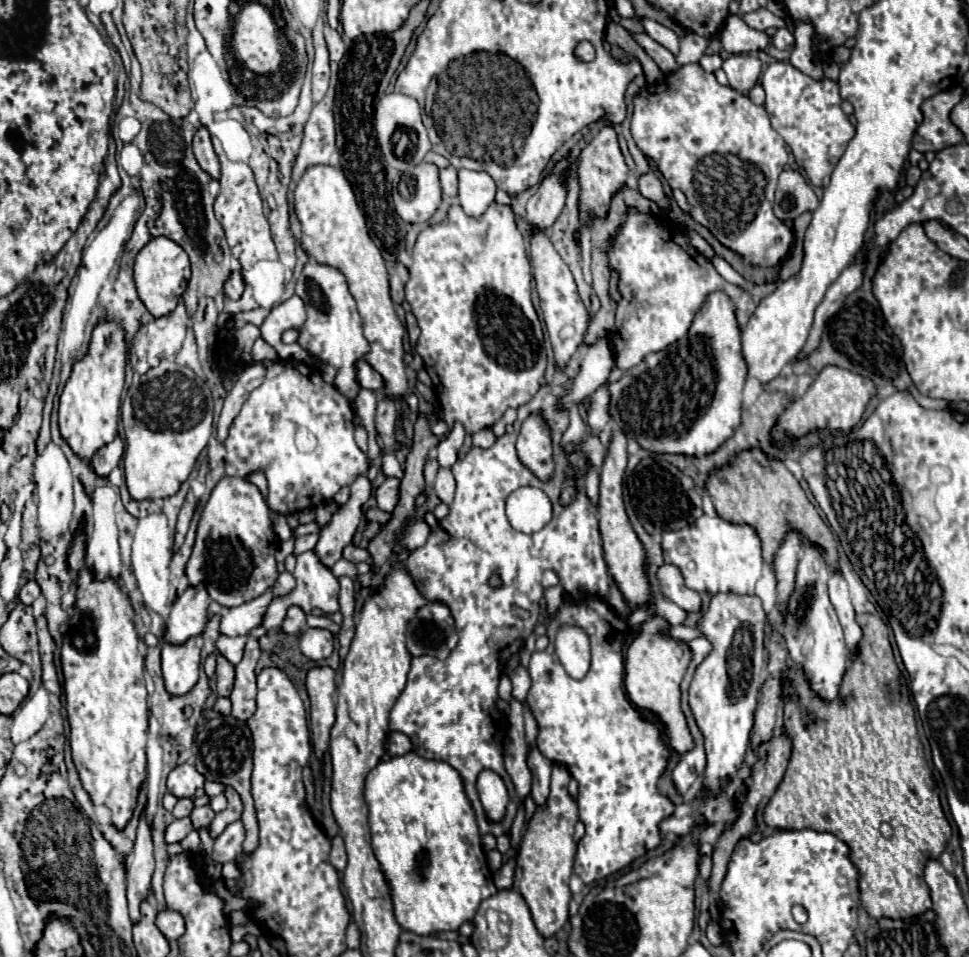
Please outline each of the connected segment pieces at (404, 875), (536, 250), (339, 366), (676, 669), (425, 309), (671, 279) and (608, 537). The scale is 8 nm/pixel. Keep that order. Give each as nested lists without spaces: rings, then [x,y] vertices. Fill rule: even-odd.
[[[410,751],[402,757],[378,763],[368,773],[364,799],[370,809],[372,845],[376,845],[372,849],[390,885],[394,915],[400,927],[418,935],[436,935],[442,931],[458,931],[462,923],[472,921],[478,905],[498,889],[492,883],[492,871],[484,857],[476,813],[466,797],[460,773],[446,761],[430,761]]]
[[[532,229],[526,235],[528,243],[530,243],[530,253],[534,257],[534,279],[536,279],[536,291],[540,297],[540,307],[542,307],[542,315],[544,315],[544,323],[550,335],[550,343],[554,349],[554,361],[558,365],[558,369],[566,369],[570,357],[576,353],[578,345],[584,341],[584,333],[588,329],[588,311],[576,291],[576,283],[572,279],[572,273],[568,269],[568,265],[562,261],[562,257],[556,253],[556,249],[552,247],[548,235],[544,231],[536,231]]]
[[[308,261],[304,265],[302,275],[298,277],[296,295],[304,301],[306,315],[308,315],[306,323],[300,329],[298,345],[310,355],[318,357],[320,361],[336,369],[334,387],[348,399],[350,407],[354,409],[354,403],[360,391],[360,385],[356,379],[356,361],[364,359],[364,355],[370,351],[370,345],[362,333],[362,321],[356,311],[356,303],[348,291],[344,275],[336,271],[334,267]]]
[[[654,617],[640,625],[638,637],[632,641],[626,653],[626,693],[630,701],[638,709],[648,709],[658,715],[658,719],[664,723],[664,731],[670,739],[672,749],[686,753],[694,749],[694,737],[688,729],[686,717],[682,715],[680,707],[680,681],[684,677],[684,671],[690,663],[690,651],[686,643],[672,641],[668,637],[660,637],[660,629],[668,627],[662,619]]]
[[[454,203],[448,209],[448,217],[442,223],[434,223],[428,225],[420,235],[418,241],[414,245],[414,255],[412,255],[412,265],[410,265],[410,279],[406,283],[406,301],[410,303],[410,309],[414,313],[414,317],[418,319],[418,327],[420,327],[420,337],[418,337],[418,345],[416,345],[416,353],[422,357],[424,361],[424,369],[432,379],[432,389],[438,397],[440,403],[440,415],[442,421],[452,429],[454,423],[462,423],[468,435],[474,435],[482,429],[490,429],[494,427],[494,423],[504,415],[506,409],[518,409],[522,405],[526,405],[530,401],[530,397],[534,397],[534,393],[538,393],[540,385],[542,385],[542,377],[546,371],[546,351],[544,351],[544,337],[542,337],[542,325],[538,321],[538,315],[534,311],[532,305],[532,297],[530,297],[530,281],[532,281],[532,271],[530,271],[530,261],[528,261],[528,253],[526,253],[526,245],[524,245],[524,237],[516,227],[516,217],[510,205],[500,205],[500,203],[492,203],[488,207],[488,211],[482,217],[470,217],[464,213],[464,209]]]
[[[628,211],[626,223],[620,227],[610,251],[610,269],[620,273],[622,301],[616,309],[616,327],[610,335],[616,367],[626,371],[638,365],[648,353],[656,353],[686,337],[690,323],[702,307],[708,293],[726,291],[740,305],[746,305],[746,291],[724,281],[712,263],[700,255],[688,241],[686,233],[672,233],[658,225],[652,215]]]
[[[616,429],[612,433],[610,445],[606,447],[606,457],[604,465],[600,471],[600,501],[598,501],[598,519],[600,519],[600,533],[602,533],[602,543],[604,543],[604,559],[608,565],[608,573],[614,577],[618,583],[622,595],[632,607],[638,607],[642,603],[650,601],[650,585],[646,581],[644,573],[644,549],[642,543],[638,541],[626,511],[622,503],[622,477],[624,469],[628,463],[628,439],[626,435]]]

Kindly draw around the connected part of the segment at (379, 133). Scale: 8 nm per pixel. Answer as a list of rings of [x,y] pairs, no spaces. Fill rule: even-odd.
[[[400,93],[384,95],[380,101],[376,102],[374,130],[382,149],[390,151],[390,139],[398,127],[420,127],[420,129],[424,129],[422,117],[418,115],[418,109],[420,107],[412,97],[406,97]],[[418,117],[420,117],[420,123],[418,123]]]

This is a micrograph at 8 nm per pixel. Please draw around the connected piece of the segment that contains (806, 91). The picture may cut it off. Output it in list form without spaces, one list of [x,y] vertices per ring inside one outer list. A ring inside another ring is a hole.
[[[772,63],[762,73],[762,87],[766,91],[766,111],[770,115],[772,127],[792,149],[796,163],[806,171],[808,181],[814,187],[826,187],[830,175],[852,141],[856,129],[840,109],[838,83],[832,79],[812,79],[800,73],[790,63]]]

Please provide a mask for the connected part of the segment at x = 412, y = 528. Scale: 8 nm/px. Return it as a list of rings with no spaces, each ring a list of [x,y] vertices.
[[[416,519],[410,521],[410,525],[406,527],[406,533],[404,533],[404,541],[406,541],[406,547],[408,549],[416,549],[416,547],[422,547],[426,543],[430,535],[430,527],[426,523],[418,523]]]

